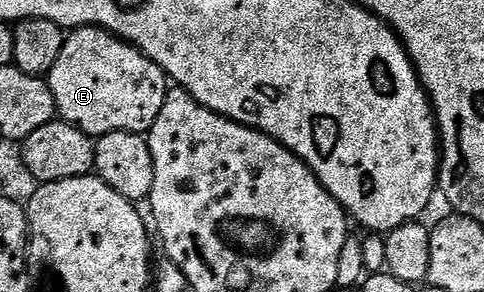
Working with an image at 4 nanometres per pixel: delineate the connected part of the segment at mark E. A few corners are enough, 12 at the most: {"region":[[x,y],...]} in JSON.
{"region":[[97,26],[66,37],[47,81],[90,136],[144,135],[171,89]]}

